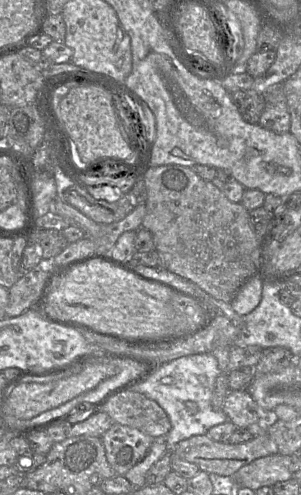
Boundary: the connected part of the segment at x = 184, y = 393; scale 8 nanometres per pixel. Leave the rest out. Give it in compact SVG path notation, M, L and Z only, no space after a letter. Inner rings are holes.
M212 353L189 355L162 364L147 365L142 377L125 391L140 392L163 408L171 422L171 430L166 435L166 444L170 449L182 440L205 435L212 427L228 421L225 412L214 409L212 405L218 375L218 362Z

